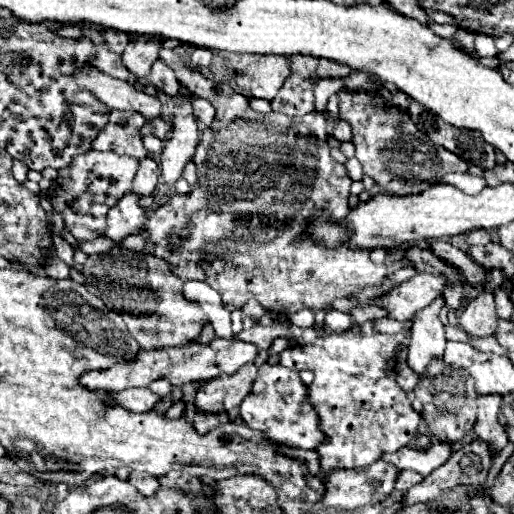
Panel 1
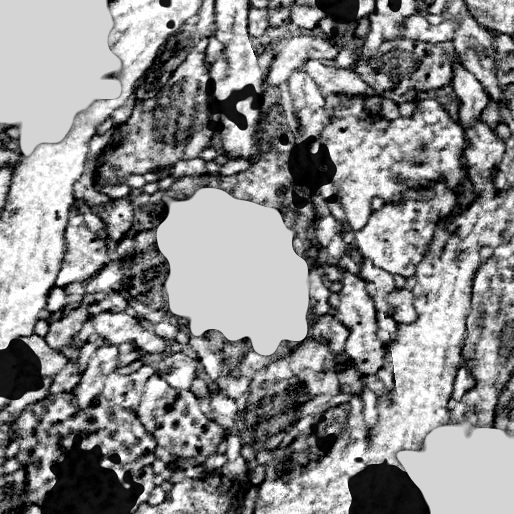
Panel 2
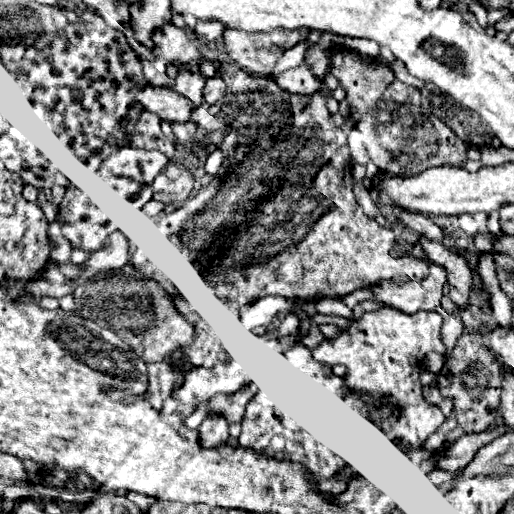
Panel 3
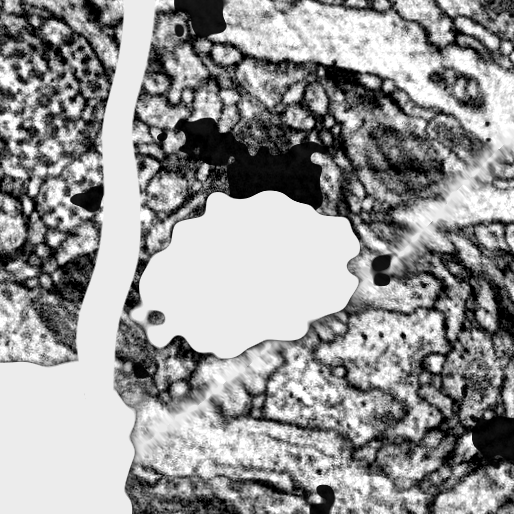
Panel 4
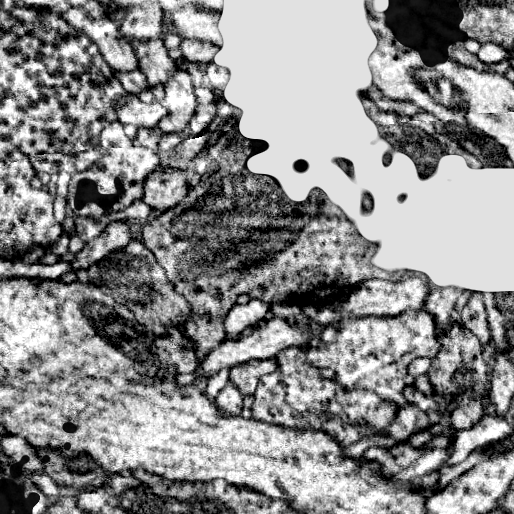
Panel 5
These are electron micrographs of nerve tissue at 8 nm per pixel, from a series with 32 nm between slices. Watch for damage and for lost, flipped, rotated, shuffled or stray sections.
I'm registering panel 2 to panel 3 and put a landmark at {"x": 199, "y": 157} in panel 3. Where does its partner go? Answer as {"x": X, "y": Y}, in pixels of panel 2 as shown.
{"x": 158, "y": 343}

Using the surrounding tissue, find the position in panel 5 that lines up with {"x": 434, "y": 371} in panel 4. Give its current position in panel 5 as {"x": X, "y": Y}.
{"x": 420, "y": 374}

